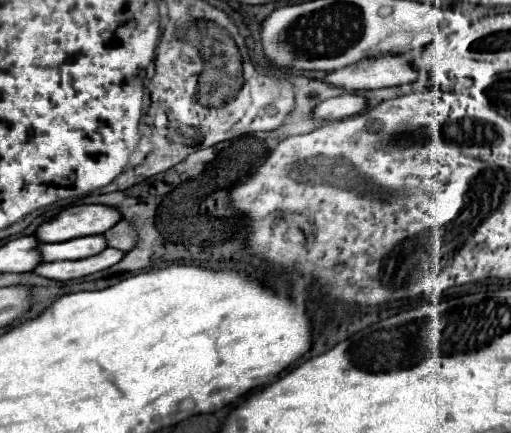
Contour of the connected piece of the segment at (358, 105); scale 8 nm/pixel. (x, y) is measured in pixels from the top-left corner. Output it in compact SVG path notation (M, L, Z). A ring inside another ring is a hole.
M344 92L336 98L324 100L314 108L314 118L316 120L340 120L340 118L348 118L354 114L360 114L366 106L366 100L358 94L352 92Z

